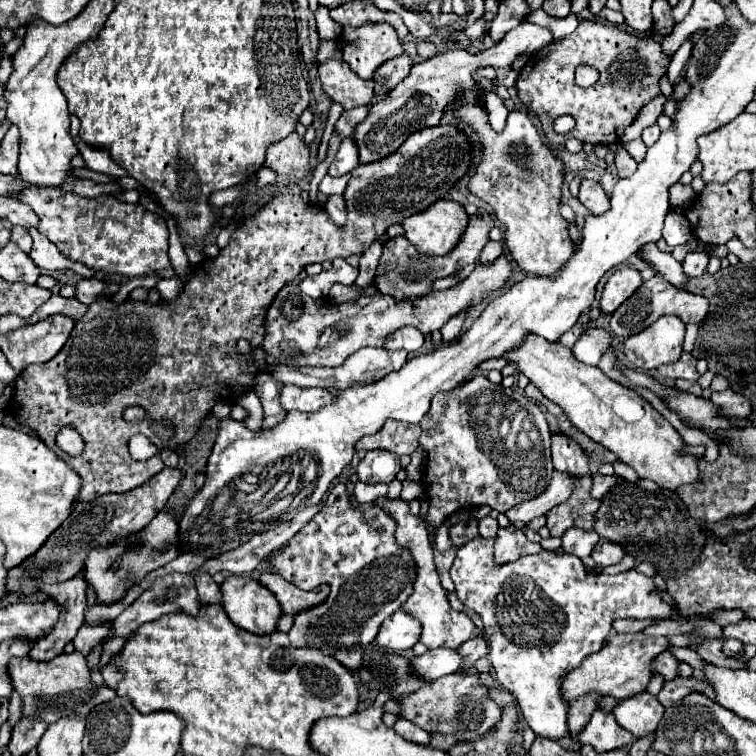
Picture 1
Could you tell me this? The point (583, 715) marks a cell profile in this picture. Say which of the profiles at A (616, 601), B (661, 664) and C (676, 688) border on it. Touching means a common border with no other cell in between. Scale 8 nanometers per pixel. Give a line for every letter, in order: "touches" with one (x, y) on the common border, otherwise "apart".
A: touches (566, 719)
B: apart
C: apart

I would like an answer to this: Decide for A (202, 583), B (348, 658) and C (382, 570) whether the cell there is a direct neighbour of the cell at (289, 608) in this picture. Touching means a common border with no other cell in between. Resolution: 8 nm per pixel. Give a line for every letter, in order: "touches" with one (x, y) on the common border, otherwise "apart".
A: apart
B: apart
C: touches (304, 589)

